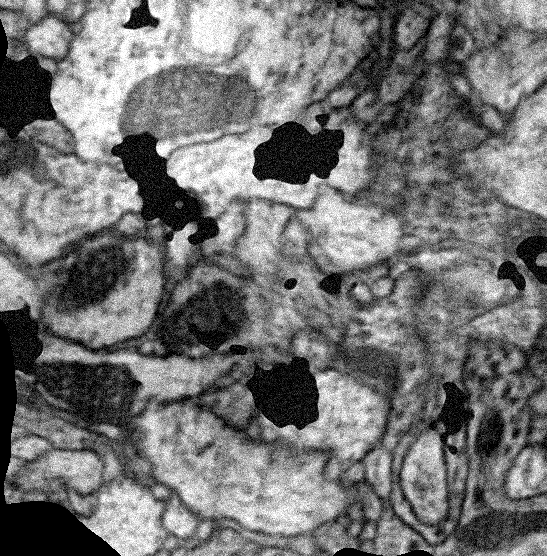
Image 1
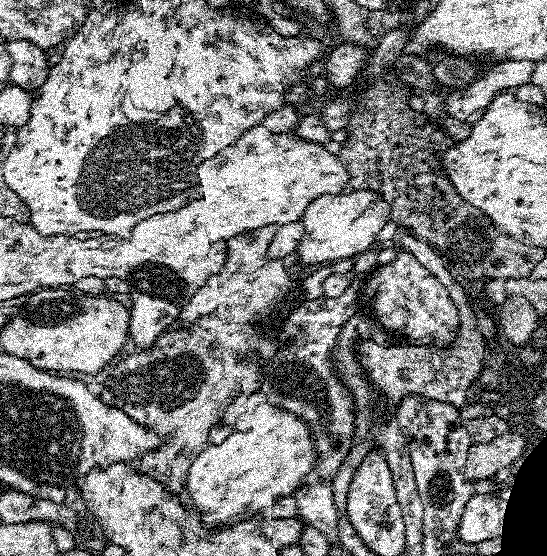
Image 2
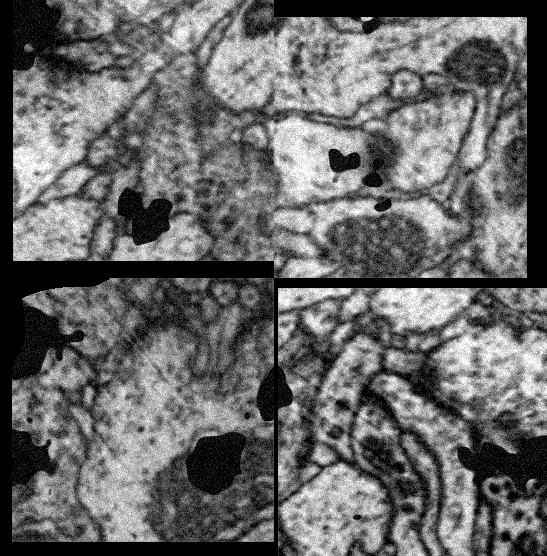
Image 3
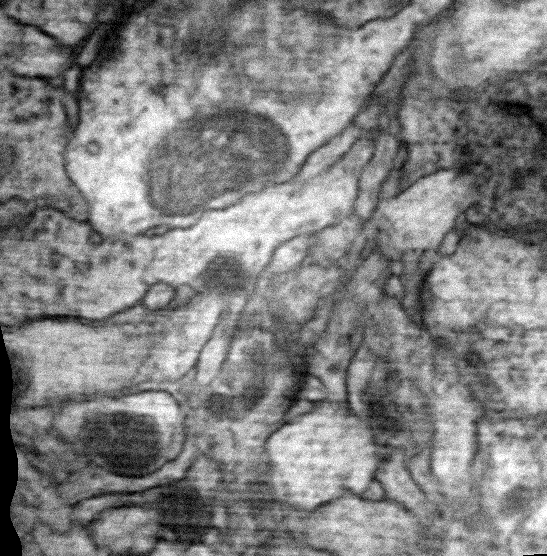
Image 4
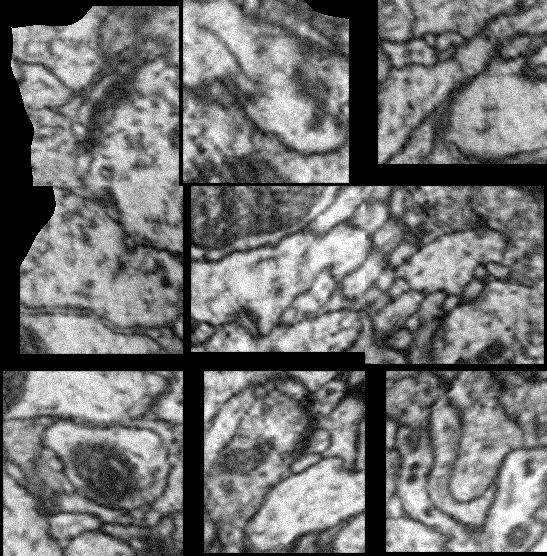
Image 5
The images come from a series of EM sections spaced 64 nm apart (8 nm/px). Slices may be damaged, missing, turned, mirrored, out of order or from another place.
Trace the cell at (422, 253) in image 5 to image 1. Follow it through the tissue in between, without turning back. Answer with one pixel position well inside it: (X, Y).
(347, 234)

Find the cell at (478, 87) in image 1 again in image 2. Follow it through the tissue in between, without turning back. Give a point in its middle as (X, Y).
(462, 104)

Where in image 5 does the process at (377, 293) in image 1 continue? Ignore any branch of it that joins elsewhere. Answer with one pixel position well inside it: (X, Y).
(401, 340)

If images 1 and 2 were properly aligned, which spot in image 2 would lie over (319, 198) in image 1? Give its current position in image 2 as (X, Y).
(307, 207)

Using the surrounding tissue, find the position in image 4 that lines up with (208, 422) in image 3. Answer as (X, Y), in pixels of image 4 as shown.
(201, 90)

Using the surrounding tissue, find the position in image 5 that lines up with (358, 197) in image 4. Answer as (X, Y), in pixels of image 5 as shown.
(372, 253)

